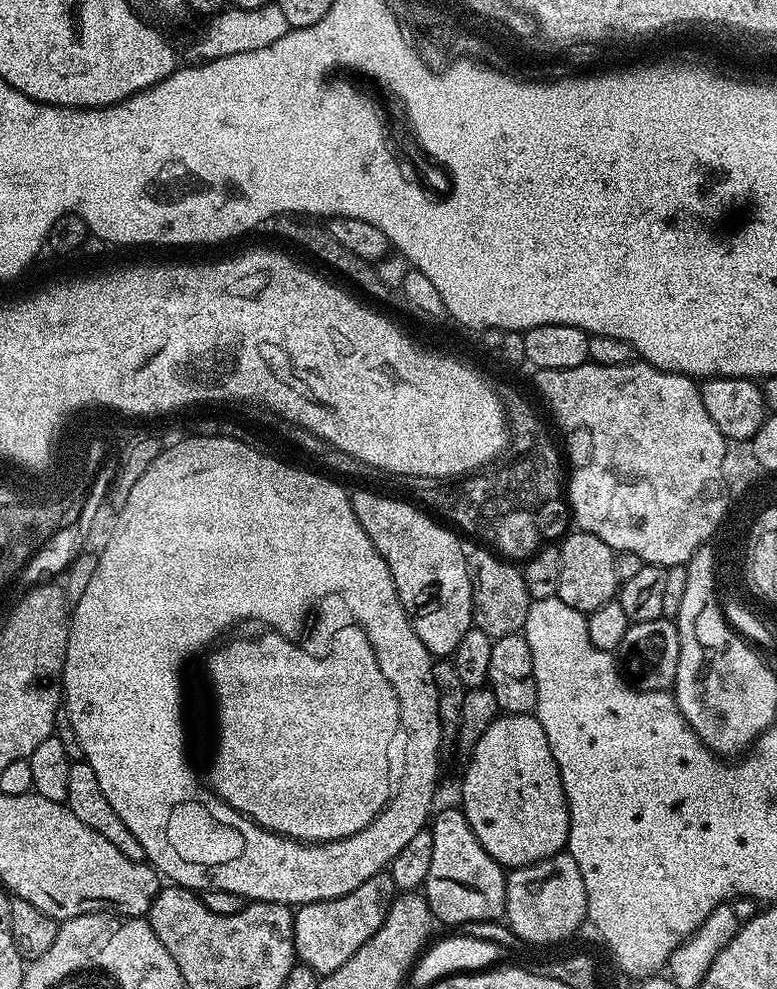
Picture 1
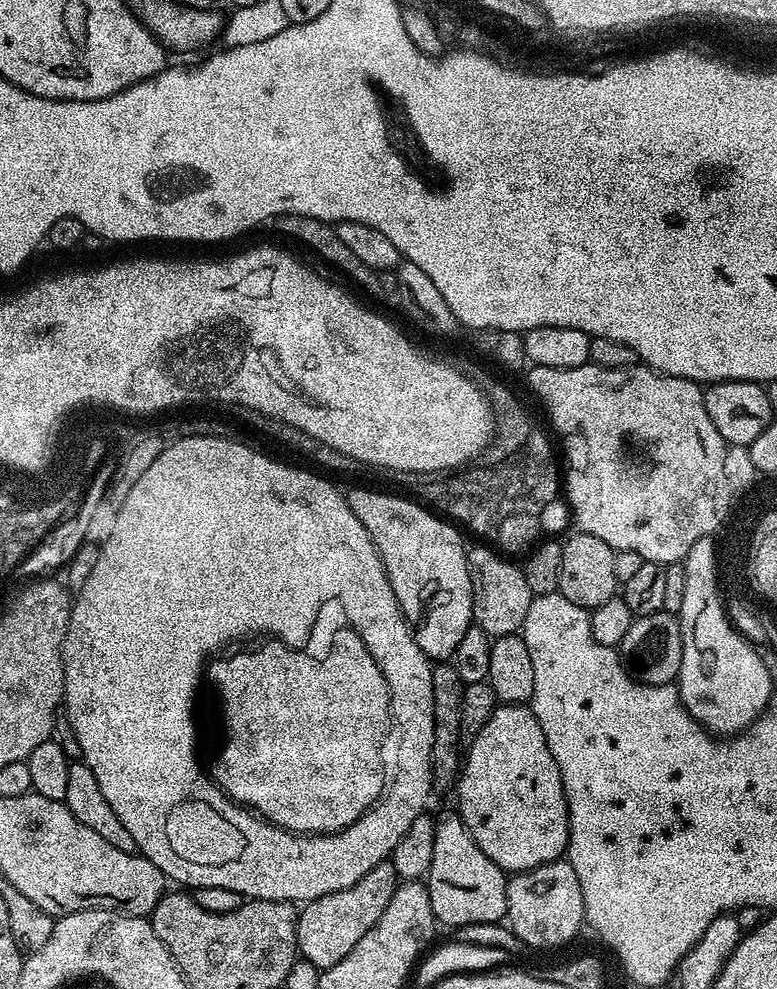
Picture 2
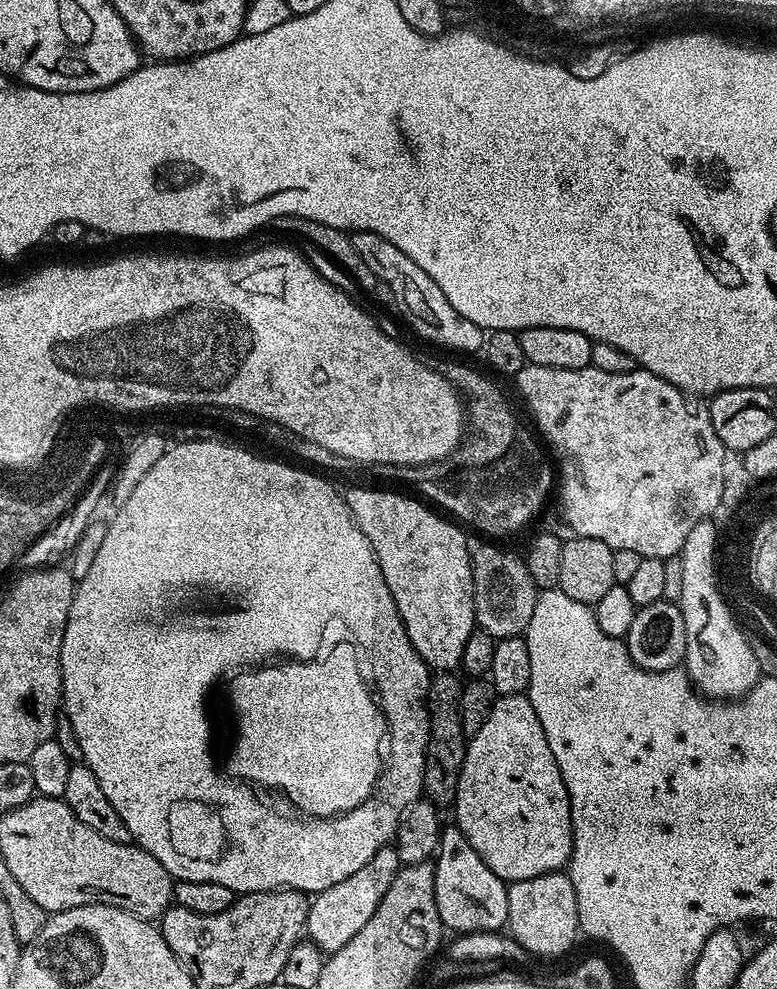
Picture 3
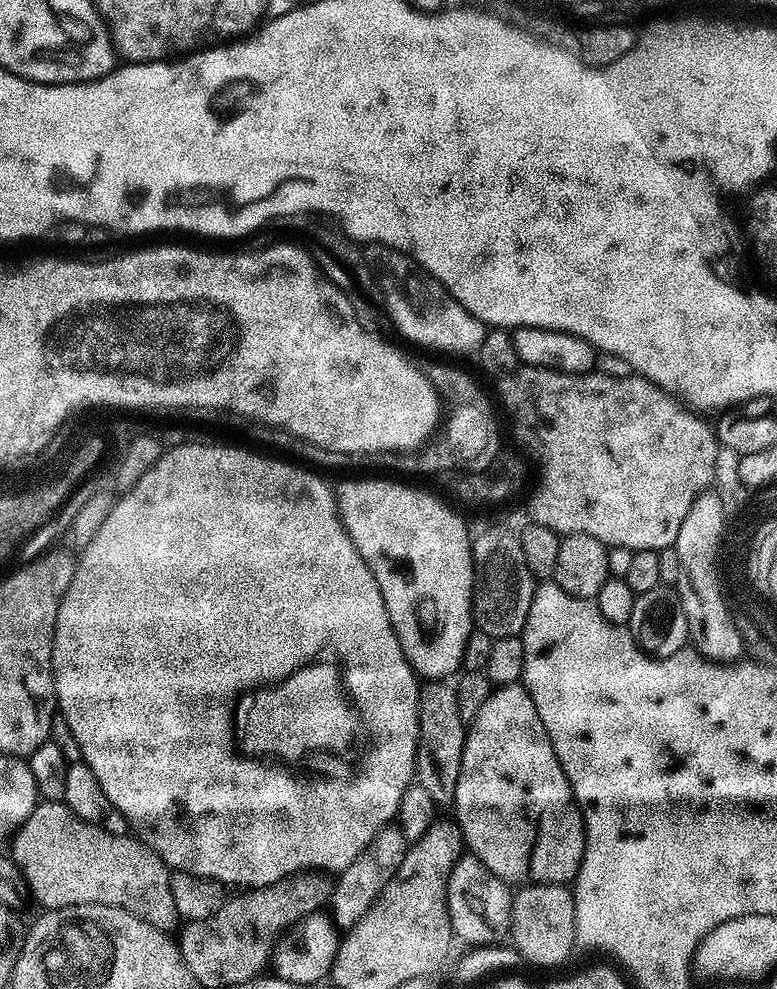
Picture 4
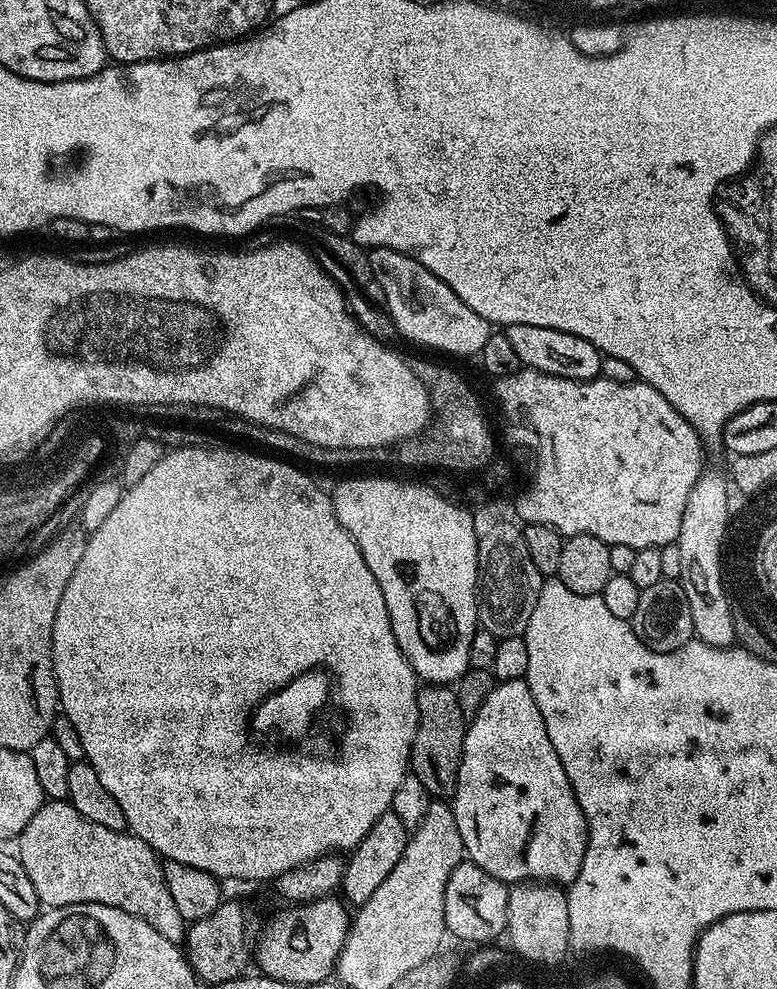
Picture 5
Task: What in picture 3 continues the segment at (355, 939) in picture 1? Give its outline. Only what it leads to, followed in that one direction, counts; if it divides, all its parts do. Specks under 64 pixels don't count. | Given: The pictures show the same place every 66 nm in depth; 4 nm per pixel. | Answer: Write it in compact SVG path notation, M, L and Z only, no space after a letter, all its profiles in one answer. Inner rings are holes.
M395 847L380 848L378 854L374 854L366 866L350 874L350 878L315 893L308 905L307 939L325 954L342 950L342 946L346 946L346 942L370 922L374 910L378 910L378 902L386 898L386 890L390 890L390 882L394 882L401 867Z

